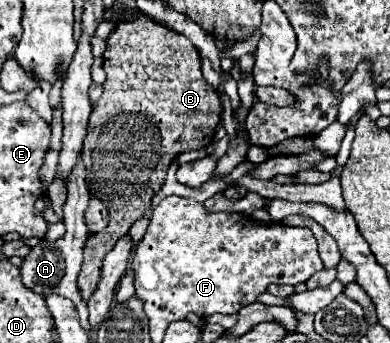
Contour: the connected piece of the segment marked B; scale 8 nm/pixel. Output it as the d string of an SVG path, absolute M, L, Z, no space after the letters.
M143 16L139 20L115 26L113 34L107 40L103 60L107 80L103 84L103 96L91 112L81 156L89 176L91 194L109 208L109 226L105 228L105 232L91 234L85 244L85 260L79 276L79 288L85 302L91 298L99 284L105 254L113 248L115 240L129 232L133 222L141 218L143 212L149 208L151 198L161 190L169 164L181 152L207 148L213 142L215 128L221 122L219 92L205 82L201 74L201 56L187 36Z

